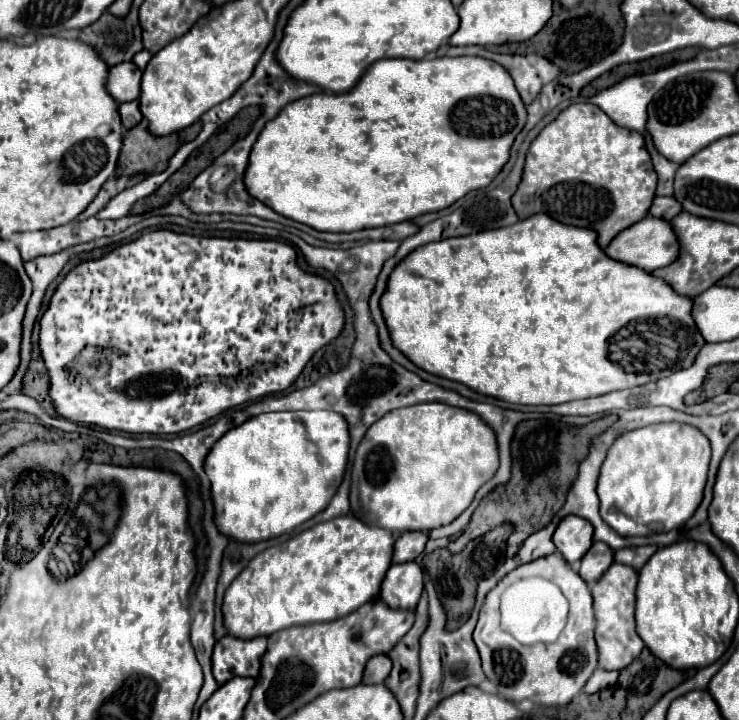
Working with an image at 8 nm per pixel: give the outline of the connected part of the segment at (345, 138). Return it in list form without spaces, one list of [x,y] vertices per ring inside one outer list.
[[[435,52],[429,53],[420,61],[412,59],[382,59],[372,63],[368,67],[366,75],[356,83],[356,87],[342,95],[326,95],[316,93],[304,99],[298,99],[296,103],[290,103],[272,119],[272,123],[266,123],[264,131],[258,135],[258,141],[254,143],[250,151],[250,163],[244,173],[244,187],[250,197],[258,199],[266,207],[274,209],[276,213],[304,223],[316,231],[330,231],[330,233],[350,233],[360,231],[368,227],[384,227],[402,223],[408,219],[414,219],[424,213],[440,211],[456,203],[460,197],[464,197],[468,191],[486,187],[502,169],[502,165],[510,157],[510,145],[514,137],[522,131],[526,123],[526,107],[514,87],[512,77],[508,71],[488,59],[482,57],[437,57]]]

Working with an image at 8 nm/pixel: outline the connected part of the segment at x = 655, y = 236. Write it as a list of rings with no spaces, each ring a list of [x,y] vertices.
[[[650,215],[644,217],[642,221],[630,225],[628,229],[620,231],[612,241],[610,245],[604,249],[604,253],[614,259],[614,261],[620,261],[620,263],[628,263],[628,265],[634,265],[634,267],[640,267],[644,271],[654,271],[658,267],[664,267],[668,263],[672,263],[676,257],[678,257],[678,243],[676,243],[676,237],[672,233],[672,227],[668,221],[664,219],[652,219]]]

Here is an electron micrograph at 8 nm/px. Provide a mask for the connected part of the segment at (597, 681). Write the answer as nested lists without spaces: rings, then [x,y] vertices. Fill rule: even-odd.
[[[596,669],[594,675],[588,679],[588,683],[584,685],[584,693],[598,693],[600,689],[606,689],[606,687],[612,687],[616,685],[616,679],[618,679],[618,673],[616,671],[600,671]]]

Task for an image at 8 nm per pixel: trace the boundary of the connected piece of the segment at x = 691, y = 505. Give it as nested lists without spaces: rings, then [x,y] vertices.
[[[658,423],[628,431],[612,443],[600,467],[600,517],[618,535],[652,535],[682,527],[702,501],[710,443],[684,423]]]

